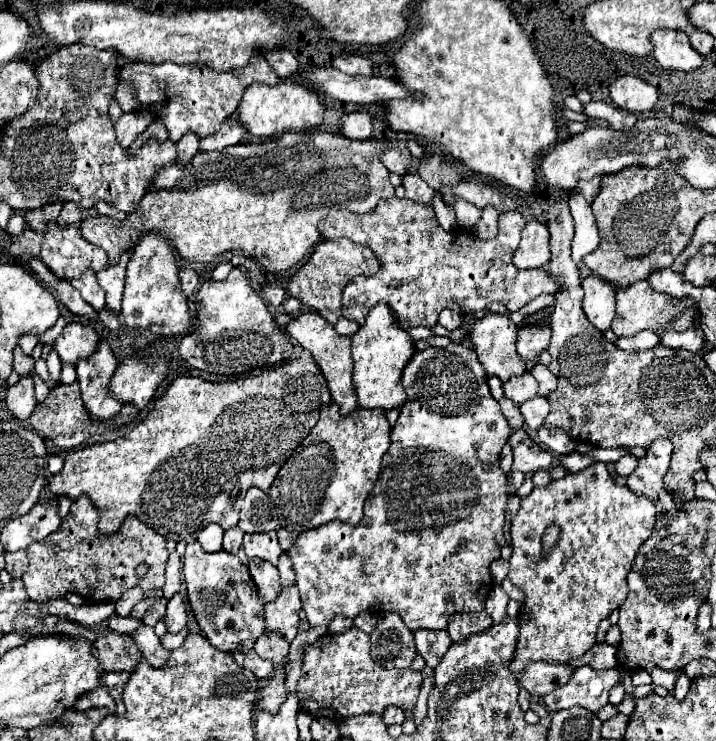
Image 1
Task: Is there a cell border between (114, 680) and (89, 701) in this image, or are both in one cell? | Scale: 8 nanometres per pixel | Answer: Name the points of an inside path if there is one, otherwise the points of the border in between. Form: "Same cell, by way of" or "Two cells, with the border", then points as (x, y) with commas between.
Two cells, with the border (102, 684), (109, 688), (111, 695), (114, 697), (115, 715)

